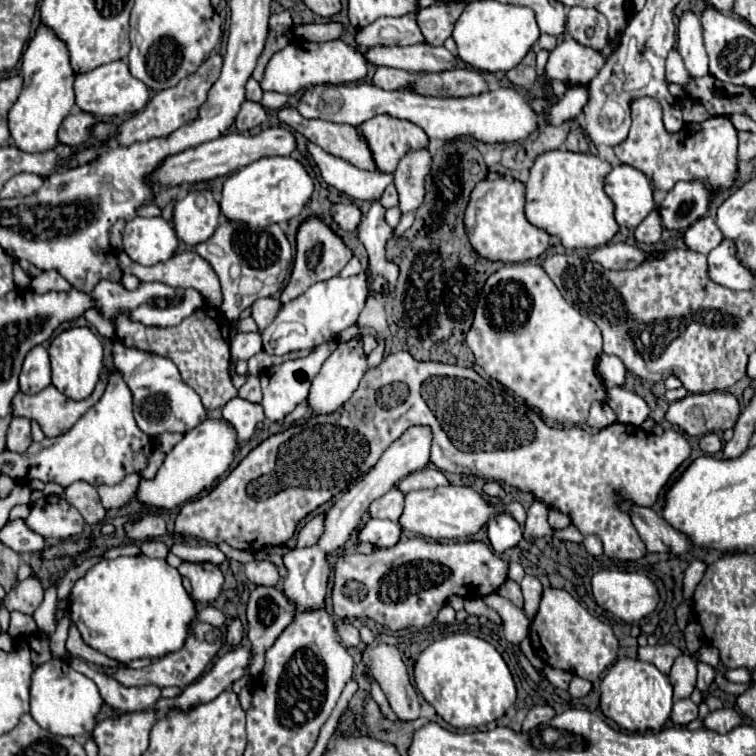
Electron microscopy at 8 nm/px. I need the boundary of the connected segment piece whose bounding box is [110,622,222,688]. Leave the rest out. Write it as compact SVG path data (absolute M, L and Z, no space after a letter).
M196 622L194 624L194 634L186 638L186 644L176 650L170 652L158 660L154 660L150 666L142 668L142 670L132 670L132 668L120 668L114 674L110 674L116 682L124 684L124 686L146 686L146 684L154 684L158 688L166 688L166 686L178 686L184 688L188 684L192 684L196 678L202 676L202 672L206 670L206 666L212 662L212 658L216 656L216 652L222 646L222 632L220 628L214 628L210 624L204 622Z

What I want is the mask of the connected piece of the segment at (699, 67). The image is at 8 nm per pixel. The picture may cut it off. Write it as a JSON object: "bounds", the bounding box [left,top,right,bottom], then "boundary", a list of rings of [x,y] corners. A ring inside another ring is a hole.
{"bounds":[676,12,708,80],"boundary":[[[692,12],[682,14],[678,24],[678,44],[676,44],[688,74],[696,80],[700,76],[708,76],[708,54],[702,42],[702,24],[700,18]]]}

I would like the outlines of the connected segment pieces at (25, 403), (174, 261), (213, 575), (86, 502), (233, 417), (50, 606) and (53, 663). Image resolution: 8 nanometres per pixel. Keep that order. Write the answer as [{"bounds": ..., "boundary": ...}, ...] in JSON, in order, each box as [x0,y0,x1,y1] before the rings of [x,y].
[{"bounds":[12,370,108,438],"boundary":[[[102,370],[100,382],[98,382],[96,390],[92,392],[92,396],[88,396],[86,400],[80,400],[80,402],[66,398],[66,396],[64,396],[62,392],[58,392],[54,386],[48,386],[48,388],[44,388],[42,392],[38,392],[38,394],[34,394],[34,396],[28,396],[28,394],[18,392],[18,394],[12,398],[12,414],[14,414],[14,416],[24,416],[24,418],[28,418],[28,420],[38,422],[40,428],[42,428],[42,432],[44,432],[44,436],[48,436],[48,438],[62,436],[64,432],[68,432],[68,430],[100,400],[100,396],[104,394],[104,388],[106,388],[106,380],[108,380],[106,370]]]},{"bounds":[118,250,222,308],"boundary":[[[194,250],[176,254],[176,256],[172,256],[170,260],[160,262],[160,264],[150,266],[150,268],[132,262],[132,260],[122,252],[122,254],[118,254],[118,264],[120,264],[120,270],[122,270],[122,272],[134,274],[140,282],[164,282],[164,284],[174,286],[174,288],[194,288],[194,290],[198,290],[198,292],[204,296],[204,302],[206,302],[208,306],[220,308],[220,304],[222,304],[222,290],[220,290],[220,280],[218,280],[218,276],[216,276],[216,272],[212,272],[212,266],[210,266],[200,254],[196,254]]]},{"bounds":[178,562,224,606],"boundary":[[[182,562],[178,572],[190,580],[196,602],[208,606],[220,596],[220,590],[224,586],[224,576],[218,566],[208,564],[208,562],[204,562],[204,564]]]},{"bounds":[64,482,106,526],"boundary":[[[74,482],[64,490],[64,494],[66,500],[82,514],[86,524],[96,526],[106,518],[106,510],[98,500],[98,492],[88,482]]]},{"bounds":[222,398,264,444],"boundary":[[[232,398],[222,410],[222,420],[236,430],[236,440],[238,444],[242,444],[252,438],[256,424],[264,420],[264,412],[260,404],[246,402],[242,398]]]},{"bounds":[34,582,58,632],"boundary":[[[58,582],[50,584],[44,590],[44,600],[42,600],[40,608],[36,608],[36,612],[34,612],[34,622],[38,624],[40,630],[46,630],[46,632],[54,632],[54,628],[56,628],[56,624],[54,624],[54,612],[56,612],[56,604],[58,604],[56,590],[58,590]]]},{"bounds":[30,658,104,736],"boundary":[[[52,658],[46,664],[40,664],[32,674],[32,700],[30,716],[48,732],[58,736],[84,736],[90,734],[96,726],[96,714],[104,704],[98,688],[92,680],[78,674],[70,668],[66,660]]]}]

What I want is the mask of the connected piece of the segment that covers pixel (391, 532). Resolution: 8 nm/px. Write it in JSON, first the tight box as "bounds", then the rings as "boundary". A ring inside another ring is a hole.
{"bounds":[358,520,402,548],"boundary":[[[370,520],[358,534],[360,542],[370,542],[378,548],[390,548],[398,544],[402,536],[402,528],[392,520]]]}

